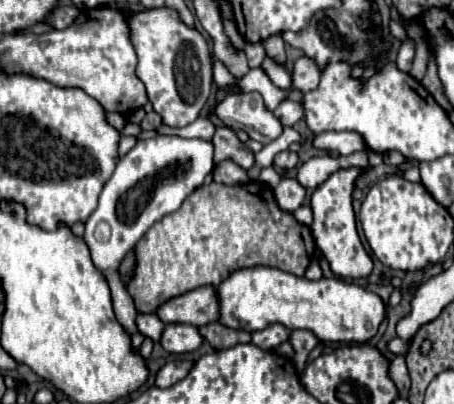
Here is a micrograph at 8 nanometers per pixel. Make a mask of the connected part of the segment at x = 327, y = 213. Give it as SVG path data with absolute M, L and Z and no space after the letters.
M340 168L330 178L320 184L312 194L312 212L314 212L314 224L312 234L316 240L318 250L322 250L324 258L328 260L332 272L342 278L362 278L372 272L372 258L366 254L358 234L356 234L356 218L352 208L352 192L356 188L358 178L372 168Z

